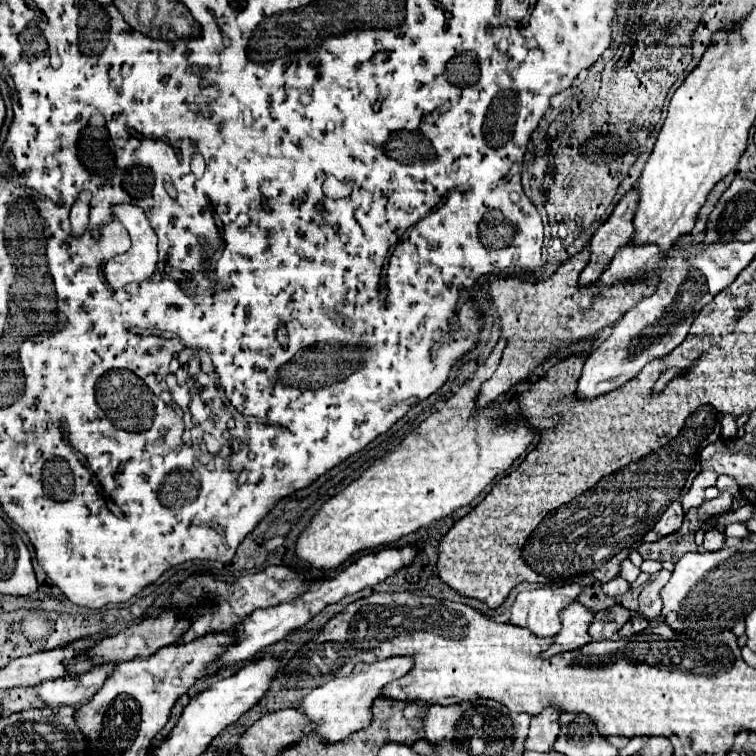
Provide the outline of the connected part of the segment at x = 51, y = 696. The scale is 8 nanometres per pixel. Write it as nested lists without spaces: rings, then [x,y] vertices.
[[[102,664],[102,666],[96,666],[78,678],[66,676],[66,678],[42,682],[38,686],[40,698],[50,708],[82,704],[82,702],[90,700],[102,688],[102,684],[112,676],[114,670],[116,670],[116,664]]]

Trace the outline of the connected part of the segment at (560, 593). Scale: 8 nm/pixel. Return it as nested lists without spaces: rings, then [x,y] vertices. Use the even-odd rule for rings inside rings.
[[[580,584],[520,592],[512,604],[510,624],[530,628],[540,638],[556,636],[560,632],[560,612],[576,602],[582,592],[584,588]]]

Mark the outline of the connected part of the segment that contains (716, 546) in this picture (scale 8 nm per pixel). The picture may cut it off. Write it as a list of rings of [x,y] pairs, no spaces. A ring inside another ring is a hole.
[[[712,528],[712,530],[706,532],[702,546],[708,552],[716,552],[716,550],[722,550],[724,548],[724,542],[726,542],[726,536],[718,528]]]

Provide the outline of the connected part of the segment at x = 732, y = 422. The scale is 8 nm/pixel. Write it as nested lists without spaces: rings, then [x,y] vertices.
[[[724,416],[722,420],[722,438],[736,438],[738,426],[736,426],[736,416]]]

